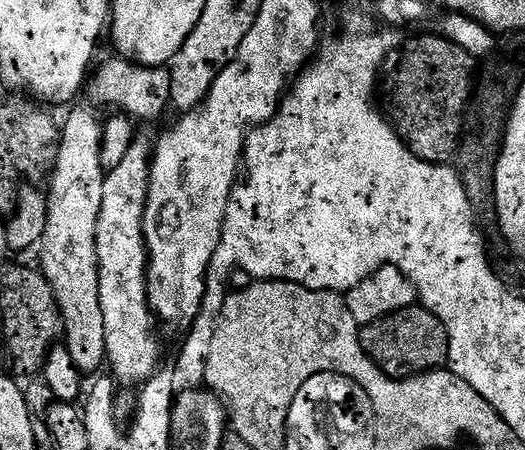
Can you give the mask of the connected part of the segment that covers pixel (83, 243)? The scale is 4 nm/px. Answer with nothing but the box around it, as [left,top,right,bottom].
[38,108,108,374]

